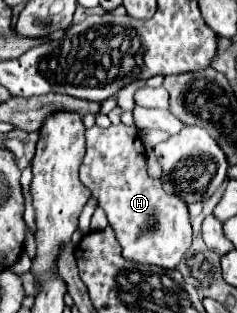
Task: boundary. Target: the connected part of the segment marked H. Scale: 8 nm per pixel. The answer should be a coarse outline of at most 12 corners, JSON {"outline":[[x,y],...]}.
{"outline":[[137,126],[87,128],[79,178],[127,260],[173,270],[187,202],[147,174]]}

